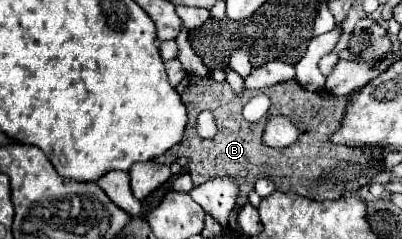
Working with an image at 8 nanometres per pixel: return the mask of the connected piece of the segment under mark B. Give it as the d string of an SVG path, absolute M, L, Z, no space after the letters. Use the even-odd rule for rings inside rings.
M186 76L178 86L176 86L176 92L180 94L186 110L188 110L188 128L186 128L186 136L182 138L180 144L176 144L174 148L170 148L168 152L164 152L162 156L154 158L156 162L160 164L172 164L176 158L184 156L188 158L188 166L186 166L186 172L192 176L192 182L198 186L202 182L208 182L212 178L234 178L236 180L236 186L238 186L238 202L236 202L236 208L234 208L234 214L240 212L240 208L248 202L248 192L254 190L254 184L256 180L260 178L270 178L276 188L280 192L286 192L286 194L298 194L298 196L304 196L304 198L316 198L316 200L334 200L334 198L340 198L344 196L346 192L354 192L354 188L360 188L360 186L366 186L370 184L370 180L374 176L378 176L380 172L384 172L384 164L382 164L382 158L384 158L384 150L360 150L360 148L348 148L348 146L338 146L338 144L332 144L330 142L330 134L334 134L340 126L342 126L342 118L346 114L346 104L350 104L350 98L356 94L348 94L348 96L334 96L332 92L328 90L316 90L316 92L310 92L306 88L302 88L298 84L298 80L286 80L286 82L280 82L280 84L274 84L270 88L264 88L262 92L266 92L266 96L272 100L272 106L268 110L268 116L272 114L286 114L294 120L294 124L298 126L300 130L300 140L298 144L292 144L290 148L268 148L262 144L262 132L264 132L264 122L266 118L262 118L260 122L246 122L244 116L242 116L242 108L248 104L248 100L254 96L252 90L244 90L242 94L236 94L230 84L226 82L216 82L214 78L210 76L204 76L204 78L198 78L198 76ZM202 110L208 110L214 114L214 120L216 120L216 126L218 126L218 132L214 138L206 140L206 138L200 138L196 132L194 132L194 122L196 122L196 116L202 112Z

